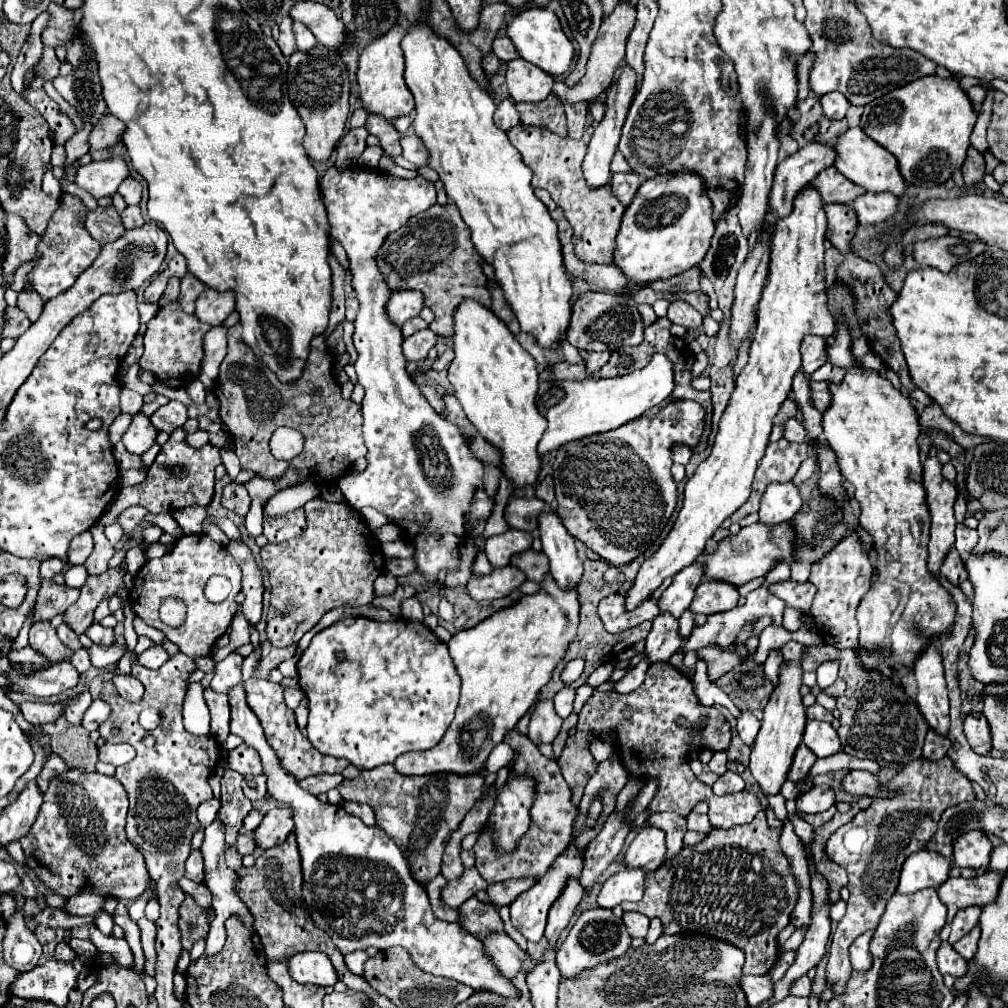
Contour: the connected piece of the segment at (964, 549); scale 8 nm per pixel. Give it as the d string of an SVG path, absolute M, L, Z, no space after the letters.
M958 523L956 525L956 549L960 551L960 553L964 553L964 555L968 555L968 553L972 553L972 549L976 547L976 543L978 543L978 533L976 533L976 529L970 529L970 527L966 527L964 523Z

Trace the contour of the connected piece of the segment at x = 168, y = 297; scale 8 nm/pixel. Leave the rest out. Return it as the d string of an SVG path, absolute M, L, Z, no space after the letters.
M170 279L164 295L162 295L160 301L158 301L158 307L166 307L166 303L178 301L178 287L180 287L180 279Z

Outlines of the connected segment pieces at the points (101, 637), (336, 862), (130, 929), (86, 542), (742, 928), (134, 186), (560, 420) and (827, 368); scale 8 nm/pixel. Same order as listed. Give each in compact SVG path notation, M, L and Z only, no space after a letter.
M98 623L90 625L90 627L86 629L86 635L88 635L92 641L104 643L104 645L114 645L114 629L102 627L102 625L98 625Z
M242 685L230 689L228 701L232 707L230 733L238 735L246 745L260 753L270 797L286 803L294 813L294 833L298 837L304 875L302 897L314 925L332 937L338 951L346 955L366 947L384 951L392 945L402 945L426 973L458 981L474 991L494 991L512 999L518 997L514 983L490 963L482 941L458 923L446 923L434 917L426 889L412 879L408 863L394 839L378 825L368 827L362 819L348 815L340 805L322 803L306 789L298 787L298 781L284 771L274 749L268 745L258 717L246 705Z
M114 915L114 923L120 925L126 931L126 941L134 953L134 961L136 965L144 965L144 951L140 945L140 927L136 923L132 923L126 915Z
M88 531L76 535L76 537L72 539L72 543L70 543L68 563L70 563L70 565L80 565L80 563L84 563L84 561L90 557L92 547L94 547L94 545L92 545L92 535L90 535Z
M760 811L750 823L732 829L714 827L706 839L704 849L684 847L682 853L646 875L644 897L638 903L622 903L624 911L638 911L646 917L660 917L664 933L704 933L716 939L726 939L746 951L744 973L766 975L778 961L778 933L790 923L790 913L798 899L798 889L790 873L790 865L778 847L780 831L772 831L766 825L766 813Z
M128 177L128 179L118 187L118 193L124 197L126 205L138 205L138 203L140 203L140 197L142 197L142 185L140 185L136 179Z
M656 353L654 359L644 369L622 377L612 377L612 379L588 377L584 381L542 379L540 391L536 395L536 405L538 405L538 411L546 417L548 427L538 443L538 453L546 455L574 439L604 433L636 417L642 417L648 409L666 401L672 389L674 389L672 363L662 353Z
M826 363L824 367L820 367L816 373L810 375L814 381L832 381L832 383L840 383L842 377L844 377L844 371L842 369L836 369L832 367L830 363Z

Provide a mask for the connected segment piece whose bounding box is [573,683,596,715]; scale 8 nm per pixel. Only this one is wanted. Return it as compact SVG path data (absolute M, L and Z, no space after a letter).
M586 683L586 685L582 685L582 687L576 691L576 701L574 701L573 712L577 715L580 713L582 705L588 701L588 697L594 693L594 689L596 689L596 687L590 687L590 685Z

